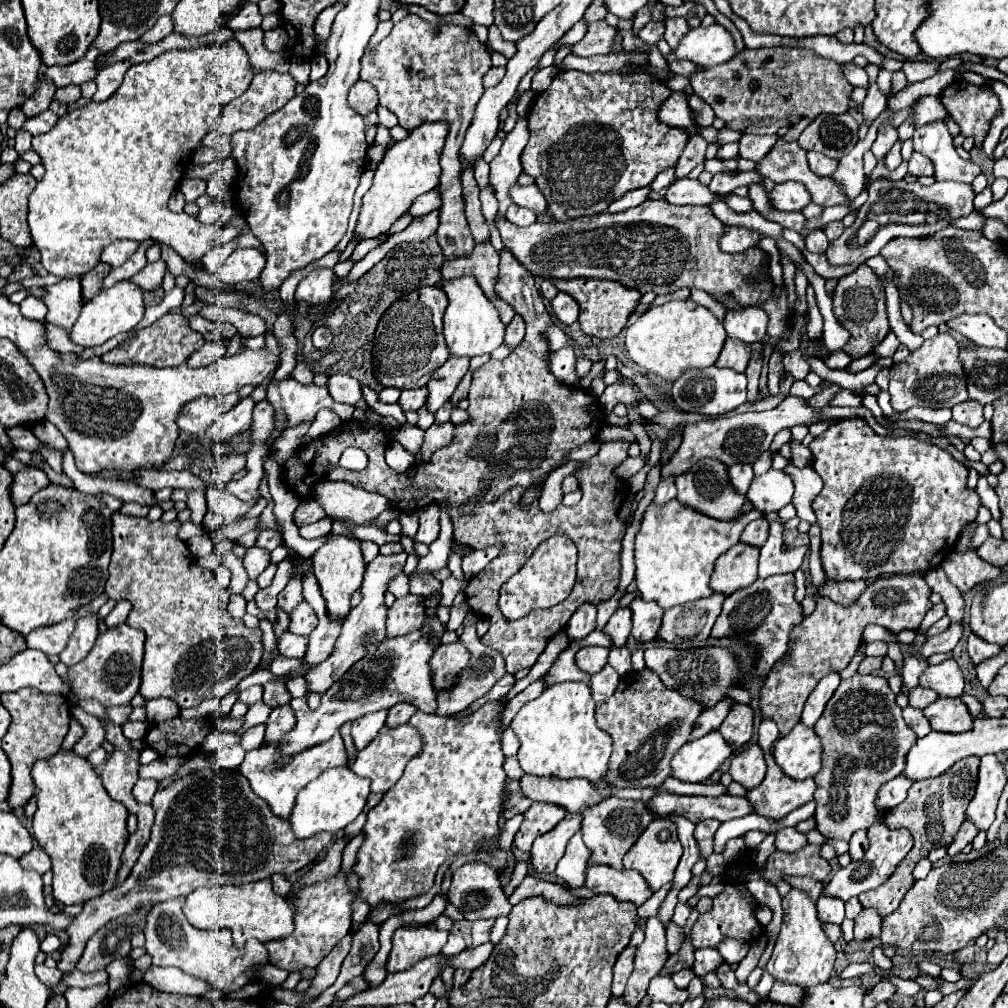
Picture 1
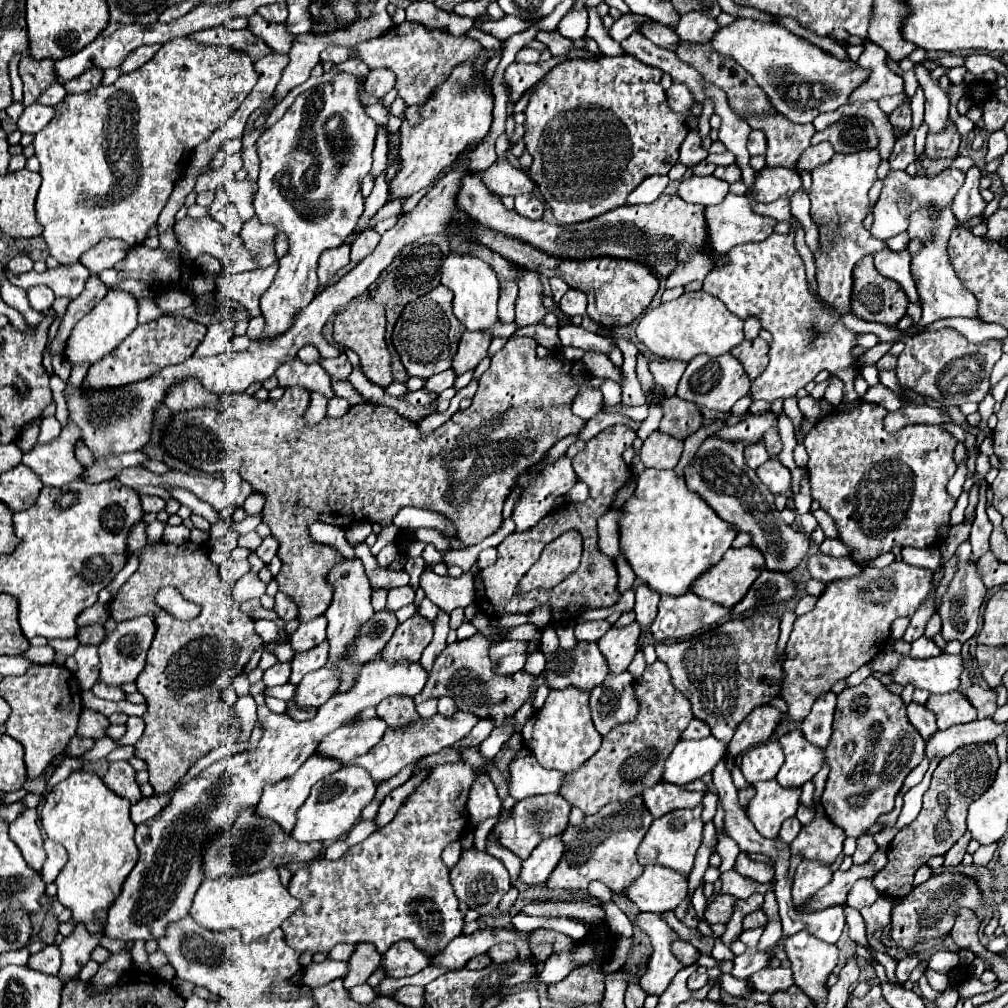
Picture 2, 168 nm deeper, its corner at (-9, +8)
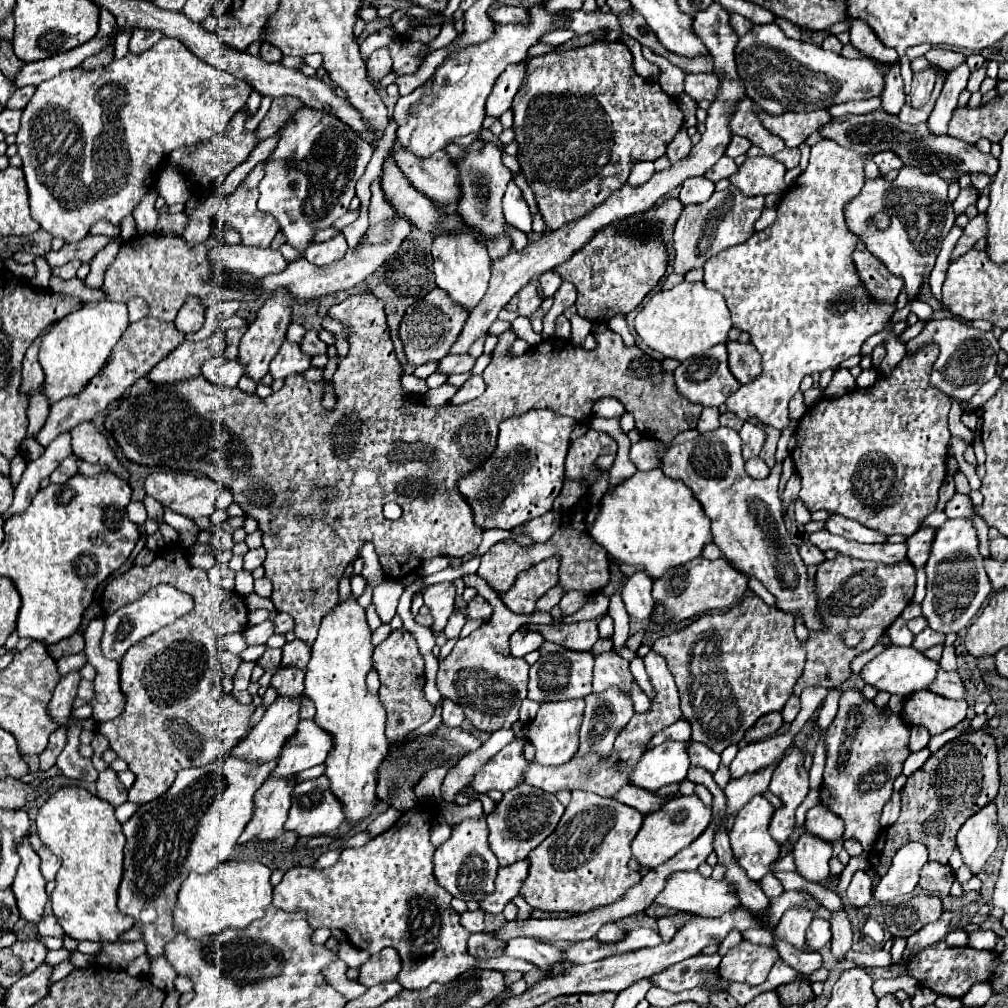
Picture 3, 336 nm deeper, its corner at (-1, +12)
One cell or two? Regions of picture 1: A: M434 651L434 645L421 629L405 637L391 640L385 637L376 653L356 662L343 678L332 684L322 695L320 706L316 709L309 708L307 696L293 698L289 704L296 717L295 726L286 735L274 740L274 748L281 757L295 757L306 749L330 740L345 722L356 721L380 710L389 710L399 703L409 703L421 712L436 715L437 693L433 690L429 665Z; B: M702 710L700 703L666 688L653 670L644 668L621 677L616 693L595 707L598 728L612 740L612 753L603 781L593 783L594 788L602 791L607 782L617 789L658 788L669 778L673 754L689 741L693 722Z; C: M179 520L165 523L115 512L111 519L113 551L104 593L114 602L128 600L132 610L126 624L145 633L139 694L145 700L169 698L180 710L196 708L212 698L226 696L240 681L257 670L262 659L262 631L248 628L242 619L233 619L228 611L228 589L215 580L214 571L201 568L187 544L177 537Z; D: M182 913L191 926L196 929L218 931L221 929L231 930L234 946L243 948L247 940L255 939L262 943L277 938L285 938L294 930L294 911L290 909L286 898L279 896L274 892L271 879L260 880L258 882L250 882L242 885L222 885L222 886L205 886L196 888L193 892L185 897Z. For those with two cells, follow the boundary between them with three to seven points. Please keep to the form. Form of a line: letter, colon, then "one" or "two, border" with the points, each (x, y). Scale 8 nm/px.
A: one
B: one
C: one
D: one

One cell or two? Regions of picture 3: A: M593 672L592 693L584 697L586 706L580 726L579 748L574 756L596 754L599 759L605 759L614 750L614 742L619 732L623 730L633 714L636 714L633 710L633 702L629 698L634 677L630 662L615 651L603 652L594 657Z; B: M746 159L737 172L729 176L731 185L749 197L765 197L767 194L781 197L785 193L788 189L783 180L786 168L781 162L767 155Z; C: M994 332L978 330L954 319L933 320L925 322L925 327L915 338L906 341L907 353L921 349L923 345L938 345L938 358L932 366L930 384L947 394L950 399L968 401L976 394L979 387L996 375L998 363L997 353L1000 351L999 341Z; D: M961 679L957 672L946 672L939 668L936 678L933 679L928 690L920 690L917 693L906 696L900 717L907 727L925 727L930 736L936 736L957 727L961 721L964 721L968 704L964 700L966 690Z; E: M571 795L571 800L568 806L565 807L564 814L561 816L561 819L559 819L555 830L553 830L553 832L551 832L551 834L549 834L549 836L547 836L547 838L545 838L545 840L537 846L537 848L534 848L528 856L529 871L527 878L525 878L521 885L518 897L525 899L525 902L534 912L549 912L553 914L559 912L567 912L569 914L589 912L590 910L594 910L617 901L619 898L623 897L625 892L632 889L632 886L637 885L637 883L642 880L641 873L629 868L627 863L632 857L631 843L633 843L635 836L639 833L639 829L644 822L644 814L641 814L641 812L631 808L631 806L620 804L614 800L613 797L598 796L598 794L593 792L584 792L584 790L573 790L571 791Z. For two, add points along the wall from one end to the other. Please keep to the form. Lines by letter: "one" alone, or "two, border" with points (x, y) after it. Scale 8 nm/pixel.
A: two, border (592, 693), (604, 690), (609, 686), (616, 686), (628, 697)
B: one
C: one
D: two, border (927, 690), (943, 697), (963, 699)
E: one

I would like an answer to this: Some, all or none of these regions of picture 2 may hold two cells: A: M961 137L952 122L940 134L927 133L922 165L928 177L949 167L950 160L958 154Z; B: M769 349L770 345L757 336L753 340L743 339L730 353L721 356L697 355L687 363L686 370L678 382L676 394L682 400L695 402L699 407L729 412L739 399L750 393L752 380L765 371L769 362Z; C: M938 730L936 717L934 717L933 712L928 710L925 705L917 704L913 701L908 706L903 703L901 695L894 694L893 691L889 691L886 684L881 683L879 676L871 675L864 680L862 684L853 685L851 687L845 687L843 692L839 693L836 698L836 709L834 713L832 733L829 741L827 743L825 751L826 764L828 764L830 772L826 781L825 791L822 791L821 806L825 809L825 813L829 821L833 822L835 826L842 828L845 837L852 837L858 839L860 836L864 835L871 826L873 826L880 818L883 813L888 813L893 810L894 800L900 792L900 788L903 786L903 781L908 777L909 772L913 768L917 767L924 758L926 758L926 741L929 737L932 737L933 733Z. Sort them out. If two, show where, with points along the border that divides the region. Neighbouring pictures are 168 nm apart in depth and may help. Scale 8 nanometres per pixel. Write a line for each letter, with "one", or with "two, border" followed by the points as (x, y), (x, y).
A: two, border (923, 157), (931, 160), (950, 159)
B: two, border (730, 352), (741, 364), (751, 381)
C: two, border (907, 706), (905, 710), (908, 721), (925, 741)

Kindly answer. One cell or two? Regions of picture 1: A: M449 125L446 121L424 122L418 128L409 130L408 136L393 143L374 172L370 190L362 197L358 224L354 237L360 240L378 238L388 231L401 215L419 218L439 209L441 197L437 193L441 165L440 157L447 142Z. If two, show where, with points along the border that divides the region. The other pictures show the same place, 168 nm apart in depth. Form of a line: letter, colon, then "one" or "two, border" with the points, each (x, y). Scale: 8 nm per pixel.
A: two, border (435, 189), (430, 189), (421, 194), (403, 214)

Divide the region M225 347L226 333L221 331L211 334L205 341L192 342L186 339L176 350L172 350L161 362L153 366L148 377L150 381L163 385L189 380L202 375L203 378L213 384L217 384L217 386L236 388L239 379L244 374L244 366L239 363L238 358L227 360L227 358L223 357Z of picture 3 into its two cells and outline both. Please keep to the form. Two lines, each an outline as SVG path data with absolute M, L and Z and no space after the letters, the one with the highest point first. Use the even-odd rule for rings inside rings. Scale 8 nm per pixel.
M217 331L205 341L183 341L149 371L149 379L158 384L189 380L202 375L202 367L210 358L222 356L226 333Z
M223 355L210 358L202 367L203 378L225 388L236 388L243 374L244 366L238 358L227 360Z

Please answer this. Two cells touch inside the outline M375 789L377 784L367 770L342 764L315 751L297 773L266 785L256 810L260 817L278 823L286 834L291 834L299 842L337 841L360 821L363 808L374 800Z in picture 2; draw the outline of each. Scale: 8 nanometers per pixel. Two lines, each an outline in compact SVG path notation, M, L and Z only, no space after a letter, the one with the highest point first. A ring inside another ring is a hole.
M315 751L312 757L309 757L307 761L298 768L297 773L288 776L280 782L268 784L264 787L261 799L256 806L257 814L260 817L266 817L269 818L270 821L278 823L286 834L290 834L295 825L297 810L304 804L305 800L307 800L311 793L311 788L313 788L319 780L323 780L330 774L334 774L341 767L343 767L343 764L340 763L340 761L337 761L335 758L325 757L323 754Z
M343 764L337 772L319 780L311 788L307 800L297 810L295 825L290 832L291 836L299 842L337 841L347 835L360 821L363 808L374 800L375 789L377 789L377 784L367 770L360 766Z

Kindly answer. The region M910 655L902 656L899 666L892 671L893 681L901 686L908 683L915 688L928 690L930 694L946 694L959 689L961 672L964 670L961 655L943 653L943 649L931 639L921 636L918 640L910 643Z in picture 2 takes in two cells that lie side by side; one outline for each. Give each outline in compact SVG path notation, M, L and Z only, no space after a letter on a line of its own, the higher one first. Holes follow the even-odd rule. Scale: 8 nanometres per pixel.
M925 635L921 636L918 640L914 640L913 643L910 643L910 646L910 656L917 660L934 658L934 656L939 656L943 651L931 638L926 638Z
M943 652L925 660L917 660L910 655L902 656L899 666L892 671L893 681L901 686L909 683L915 688L928 690L930 694L957 691L964 670L961 657Z

